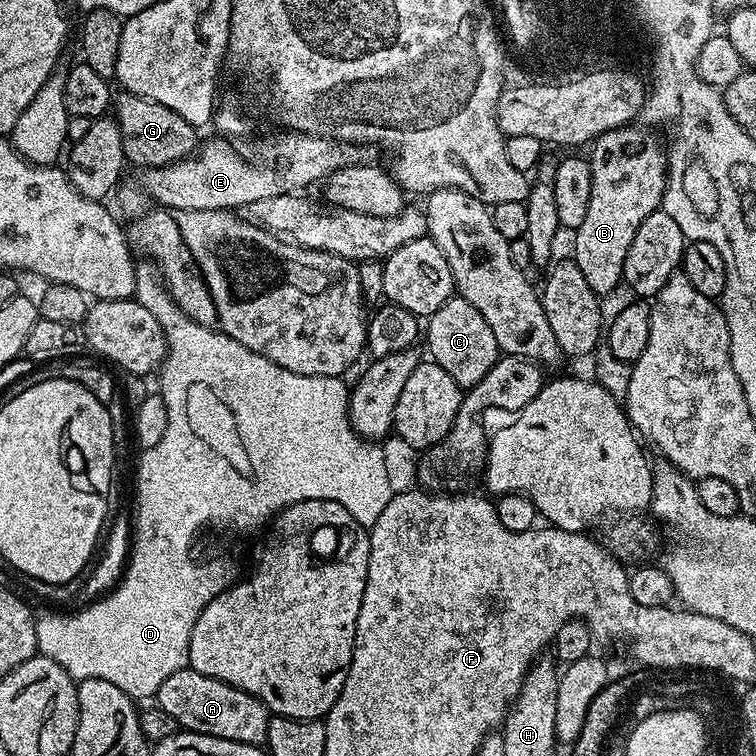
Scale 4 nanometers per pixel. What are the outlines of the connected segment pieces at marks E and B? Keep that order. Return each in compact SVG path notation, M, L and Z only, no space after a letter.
M291 130L281 131L281 136L276 136L272 140L272 144L268 140L264 140L256 148L256 153L253 154L252 160L243 160L230 145L227 144L229 141L224 138L216 138L220 140L208 140L203 141L202 147L195 154L191 156L185 156L183 160L177 162L177 164L168 164L165 168L145 168L143 169L142 175L144 175L144 184L142 183L142 188L149 197L152 196L160 204L165 204L168 207L168 210L244 210L247 209L250 202L258 202L262 198L274 198L275 196L286 196L289 194L299 193L301 190L304 190L304 187L307 184L312 184L315 182L323 181L324 177L328 173L338 170L339 168L345 168L351 164L361 163L362 152L361 145L358 144L341 144L334 140L325 139L322 136L310 136L307 132L293 132Z
M623 126L621 128L611 128L608 132L601 132L591 145L592 156L590 155L590 163L592 166L592 189L590 190L590 206L586 209L586 218L582 221L582 226L574 229L576 236L576 253L574 259L578 270L582 270L582 274L586 277L586 282L590 286L590 290L594 290L597 296L607 297L607 292L612 292L616 287L621 287L624 279L624 267L626 266L626 254L630 250L630 242L634 242L634 234L638 230L638 226L642 226L642 222L646 222L646 218L650 218L650 214L654 214L664 203L664 191L666 190L666 182L668 181L668 157L665 149L656 148L656 144L652 140L644 140L639 144L638 141L632 140L636 134L632 126Z

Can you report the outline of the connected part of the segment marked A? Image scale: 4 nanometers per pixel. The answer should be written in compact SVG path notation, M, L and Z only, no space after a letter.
M186 667L178 674L170 674L156 691L155 703L183 731L210 734L214 738L226 738L230 742L263 745L268 739L268 708L246 690L238 690L218 678L198 674L198 670Z

